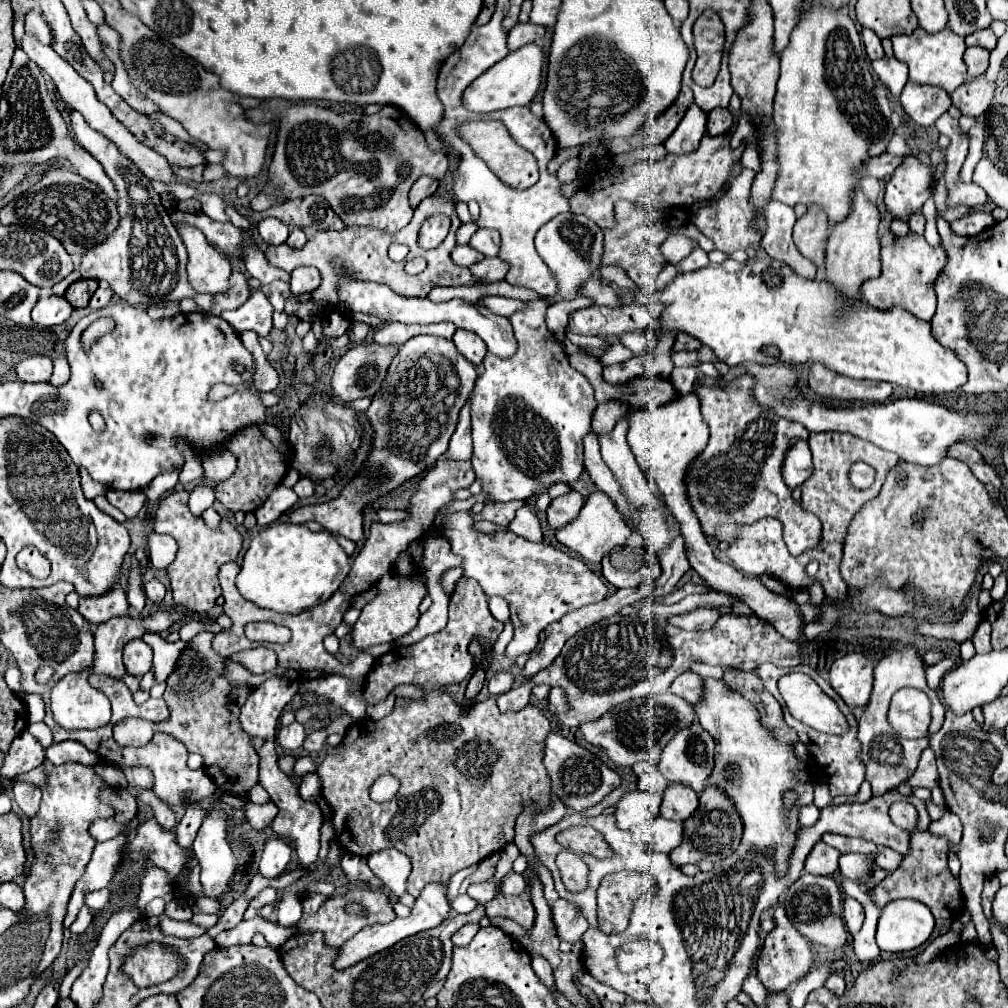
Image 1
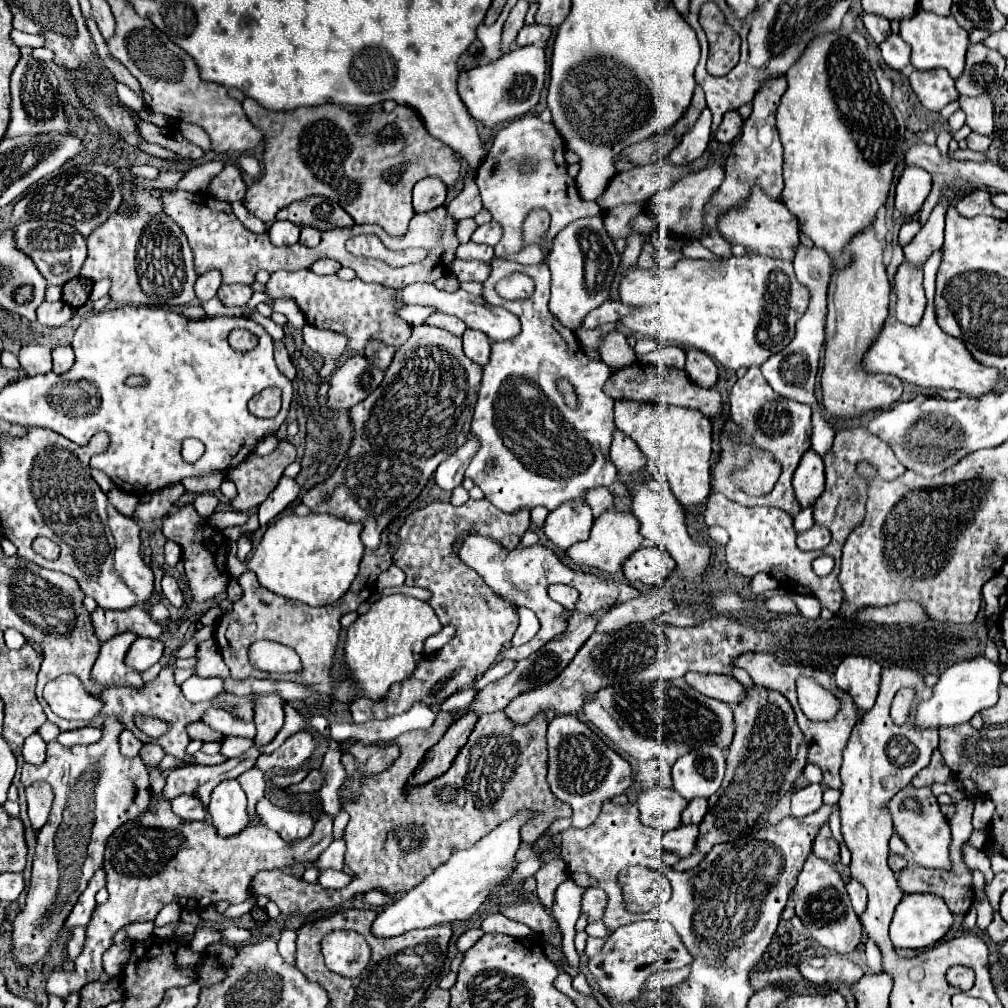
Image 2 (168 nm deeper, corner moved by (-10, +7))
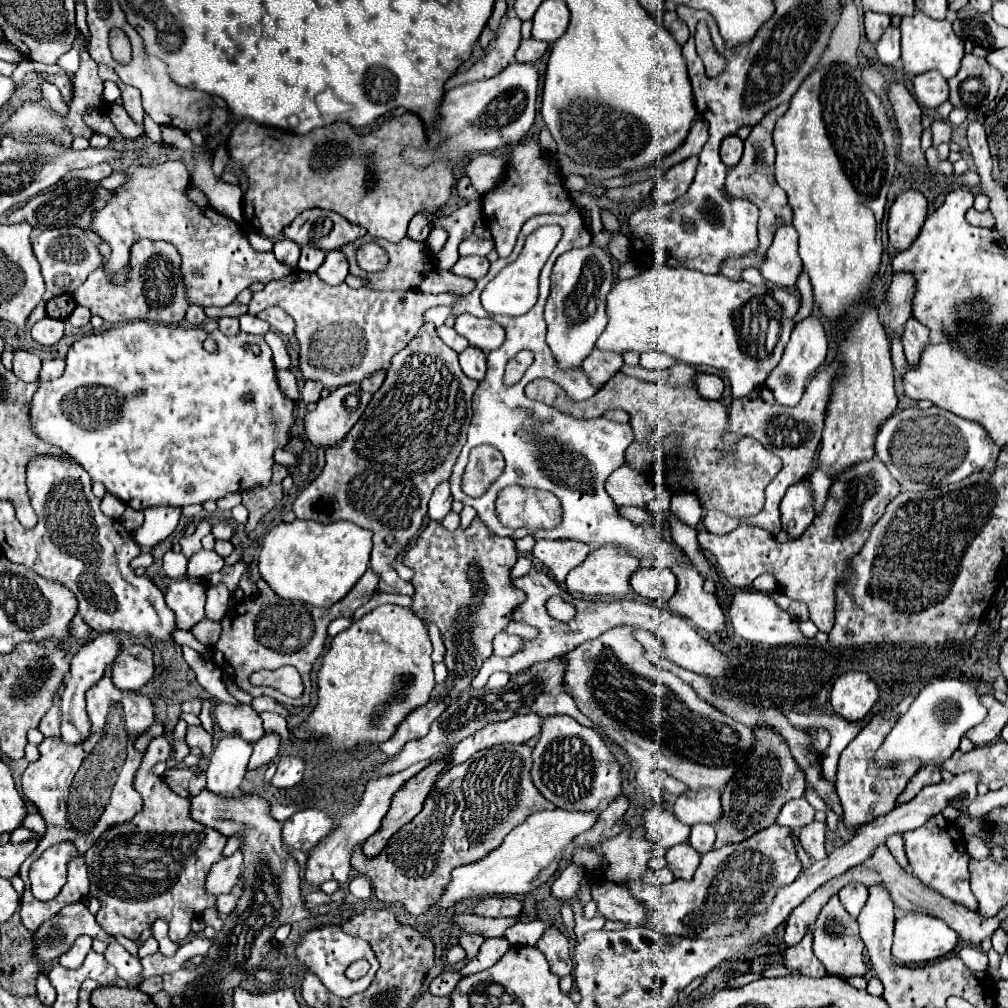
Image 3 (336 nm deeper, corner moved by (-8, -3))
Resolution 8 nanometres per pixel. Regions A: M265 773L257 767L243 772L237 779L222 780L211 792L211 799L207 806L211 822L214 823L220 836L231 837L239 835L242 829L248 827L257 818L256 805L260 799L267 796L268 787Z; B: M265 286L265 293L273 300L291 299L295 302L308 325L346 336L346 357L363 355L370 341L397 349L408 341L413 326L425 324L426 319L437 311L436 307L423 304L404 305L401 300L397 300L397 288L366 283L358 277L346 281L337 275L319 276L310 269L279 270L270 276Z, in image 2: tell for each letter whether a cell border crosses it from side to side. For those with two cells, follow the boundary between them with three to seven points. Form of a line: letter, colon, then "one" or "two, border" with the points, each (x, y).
A: two, border (237, 779), (246, 796), (246, 814), (251, 822)
B: two, border (405, 306), (398, 313), (413, 325)

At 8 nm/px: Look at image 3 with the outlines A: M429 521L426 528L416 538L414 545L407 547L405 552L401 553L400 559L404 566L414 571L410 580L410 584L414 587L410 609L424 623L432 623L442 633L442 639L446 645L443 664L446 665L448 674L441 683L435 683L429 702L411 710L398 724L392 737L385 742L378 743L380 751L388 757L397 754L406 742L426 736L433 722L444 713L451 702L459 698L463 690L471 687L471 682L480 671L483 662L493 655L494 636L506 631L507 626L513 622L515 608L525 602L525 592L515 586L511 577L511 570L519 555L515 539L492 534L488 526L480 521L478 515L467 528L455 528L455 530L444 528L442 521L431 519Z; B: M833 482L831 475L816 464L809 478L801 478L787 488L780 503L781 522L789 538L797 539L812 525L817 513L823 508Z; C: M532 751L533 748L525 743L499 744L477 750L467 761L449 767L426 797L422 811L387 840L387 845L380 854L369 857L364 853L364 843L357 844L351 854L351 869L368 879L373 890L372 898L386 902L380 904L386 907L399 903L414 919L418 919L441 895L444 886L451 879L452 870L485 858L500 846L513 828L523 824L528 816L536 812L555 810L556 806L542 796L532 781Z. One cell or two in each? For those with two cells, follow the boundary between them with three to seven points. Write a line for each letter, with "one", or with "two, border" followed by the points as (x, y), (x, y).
A: one
B: two, border (809, 478), (813, 495), (813, 508), (816, 513)
C: one

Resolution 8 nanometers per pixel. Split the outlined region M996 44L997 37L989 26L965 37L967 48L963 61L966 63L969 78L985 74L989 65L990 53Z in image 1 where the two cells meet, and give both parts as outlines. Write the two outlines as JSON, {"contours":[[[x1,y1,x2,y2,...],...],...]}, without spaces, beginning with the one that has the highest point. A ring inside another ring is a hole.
{"contours":[[[989,26,979,29,978,31,974,31,974,33,965,37,965,45,967,47,979,46,992,52,992,49,996,47,996,44,997,37]],[[979,46,966,48,963,61,966,63,969,78,975,78,985,74,989,65,990,53,990,50,985,50]]]}

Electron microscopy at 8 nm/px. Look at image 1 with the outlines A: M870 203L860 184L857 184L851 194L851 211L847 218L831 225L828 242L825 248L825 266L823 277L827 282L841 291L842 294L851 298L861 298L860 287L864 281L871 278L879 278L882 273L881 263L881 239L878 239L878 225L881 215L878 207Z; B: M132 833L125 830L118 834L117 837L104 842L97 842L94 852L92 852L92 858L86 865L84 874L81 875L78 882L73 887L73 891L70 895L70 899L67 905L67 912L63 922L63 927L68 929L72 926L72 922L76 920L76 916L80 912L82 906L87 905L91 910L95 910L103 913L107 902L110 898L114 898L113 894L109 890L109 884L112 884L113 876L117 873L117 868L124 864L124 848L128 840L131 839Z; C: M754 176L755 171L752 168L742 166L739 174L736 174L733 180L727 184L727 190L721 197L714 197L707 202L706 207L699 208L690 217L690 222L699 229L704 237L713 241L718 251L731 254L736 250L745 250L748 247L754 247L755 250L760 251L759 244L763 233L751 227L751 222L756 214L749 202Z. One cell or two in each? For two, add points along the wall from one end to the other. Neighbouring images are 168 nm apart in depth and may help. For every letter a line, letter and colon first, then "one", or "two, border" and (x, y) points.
A: one
B: two, border (108, 888), (105, 886), (93, 891), (91, 890), (84, 897), (83, 901), (85, 904)
C: one

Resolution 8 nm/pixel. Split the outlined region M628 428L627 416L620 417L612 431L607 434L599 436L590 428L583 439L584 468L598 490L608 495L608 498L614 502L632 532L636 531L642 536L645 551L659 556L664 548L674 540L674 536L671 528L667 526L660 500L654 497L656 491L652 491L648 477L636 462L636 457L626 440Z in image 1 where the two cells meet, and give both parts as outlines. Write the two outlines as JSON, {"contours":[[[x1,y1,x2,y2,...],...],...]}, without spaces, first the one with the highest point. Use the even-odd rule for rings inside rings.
{"contours":[[[622,416,616,421,612,431,599,436,601,455,604,458,609,471,612,471,617,483,621,485,621,492,624,494,626,501,634,508,633,519,636,522,636,532,643,538,643,547,645,551,659,556,659,554,669,546,674,540,671,528,667,526,667,520,664,515,661,503,656,495,656,491,652,491,652,485,648,483,648,477,644,474,643,469,636,462,632,449,629,446,626,436,628,434,629,421,627,416]],[[591,428,583,439,583,462,590,480,598,490,608,495,619,513,622,514,624,522,628,524,632,532,635,532,634,508,626,501,624,494,621,492,621,485,617,483,616,477,614,477,612,471,609,471,608,465,602,458,599,435]]]}

